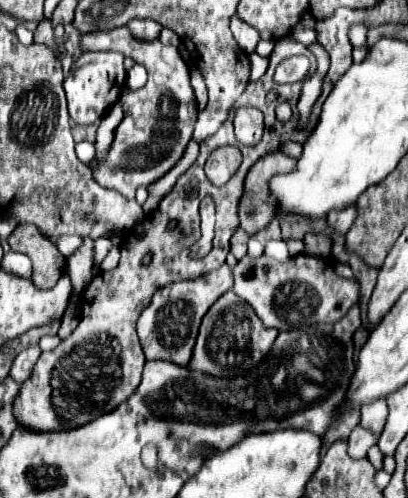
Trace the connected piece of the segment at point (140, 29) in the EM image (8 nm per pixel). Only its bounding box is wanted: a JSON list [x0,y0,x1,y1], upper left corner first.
[126,19,162,41]

